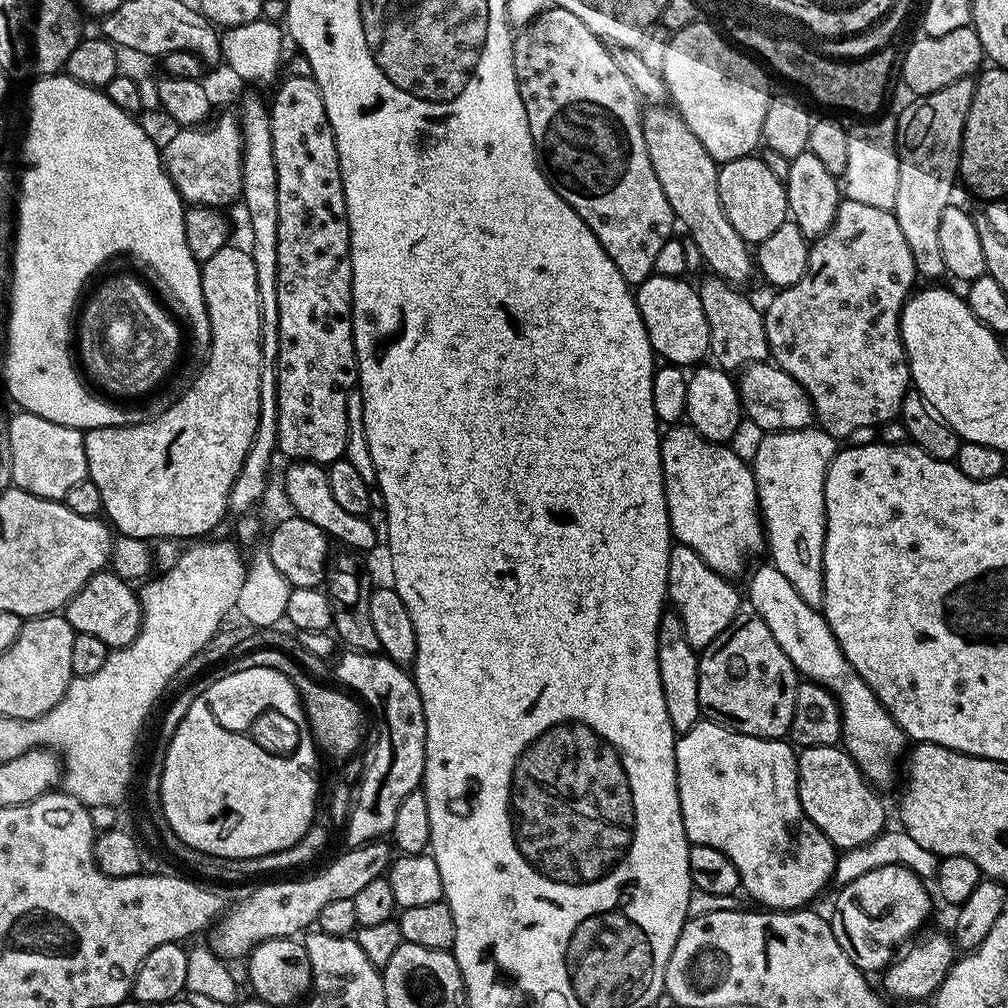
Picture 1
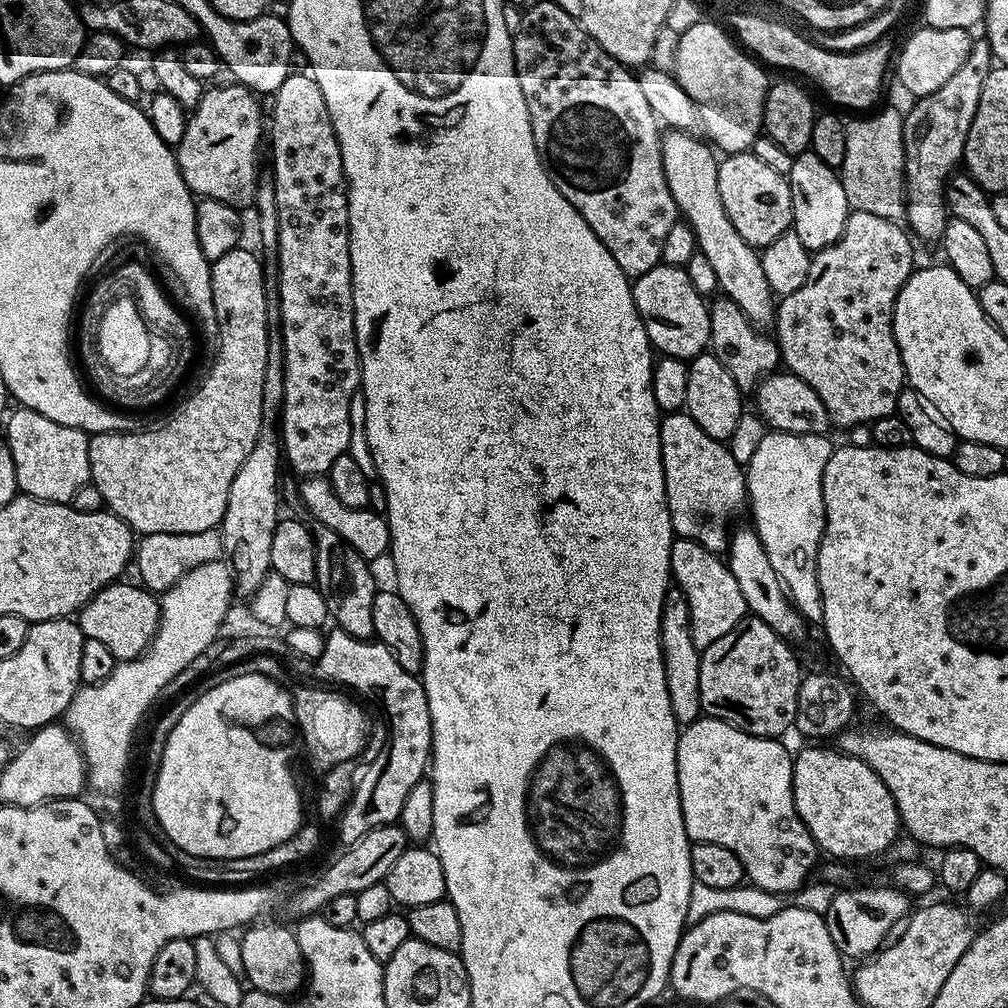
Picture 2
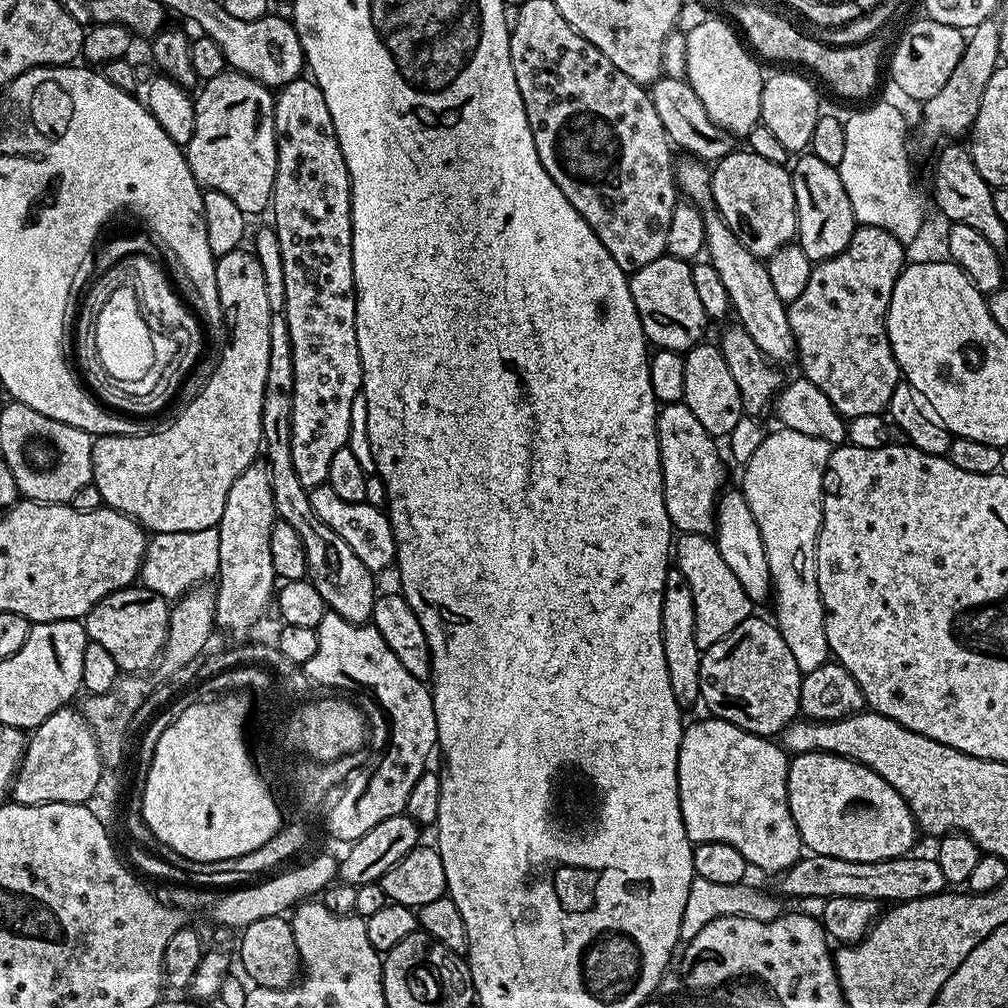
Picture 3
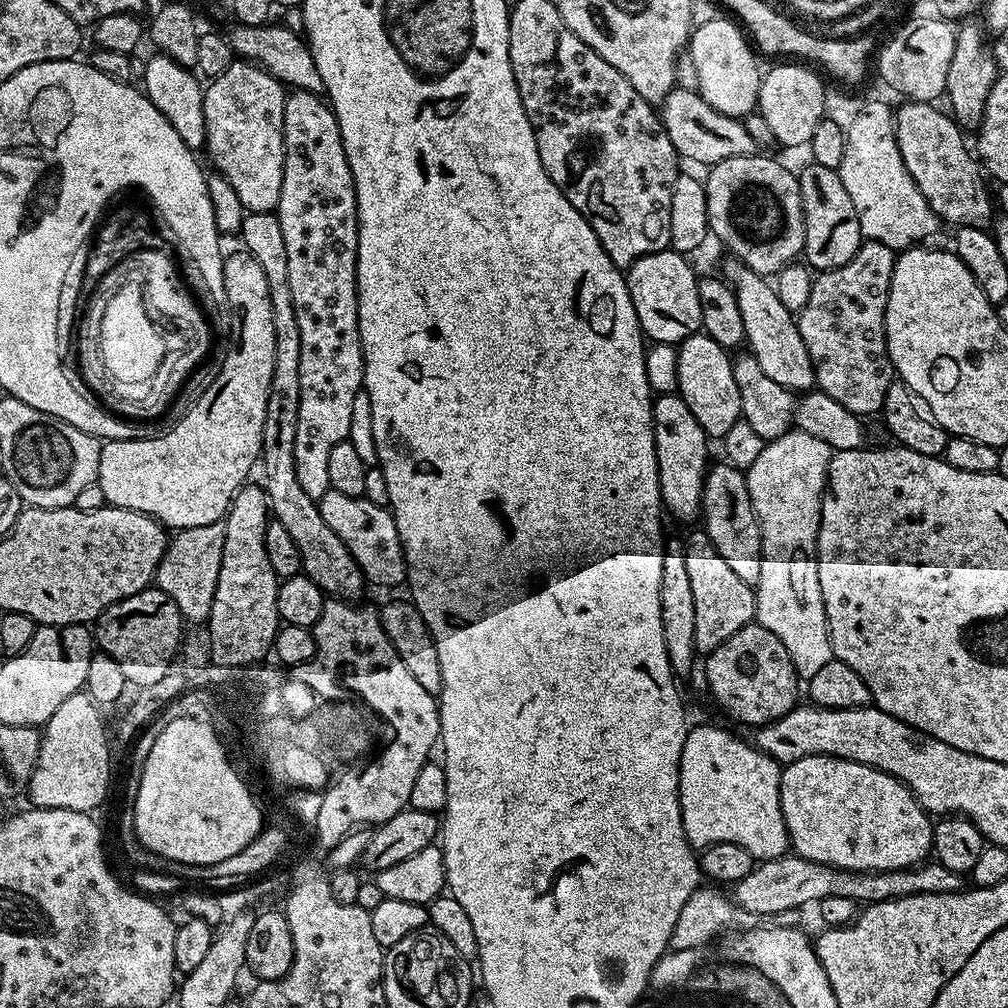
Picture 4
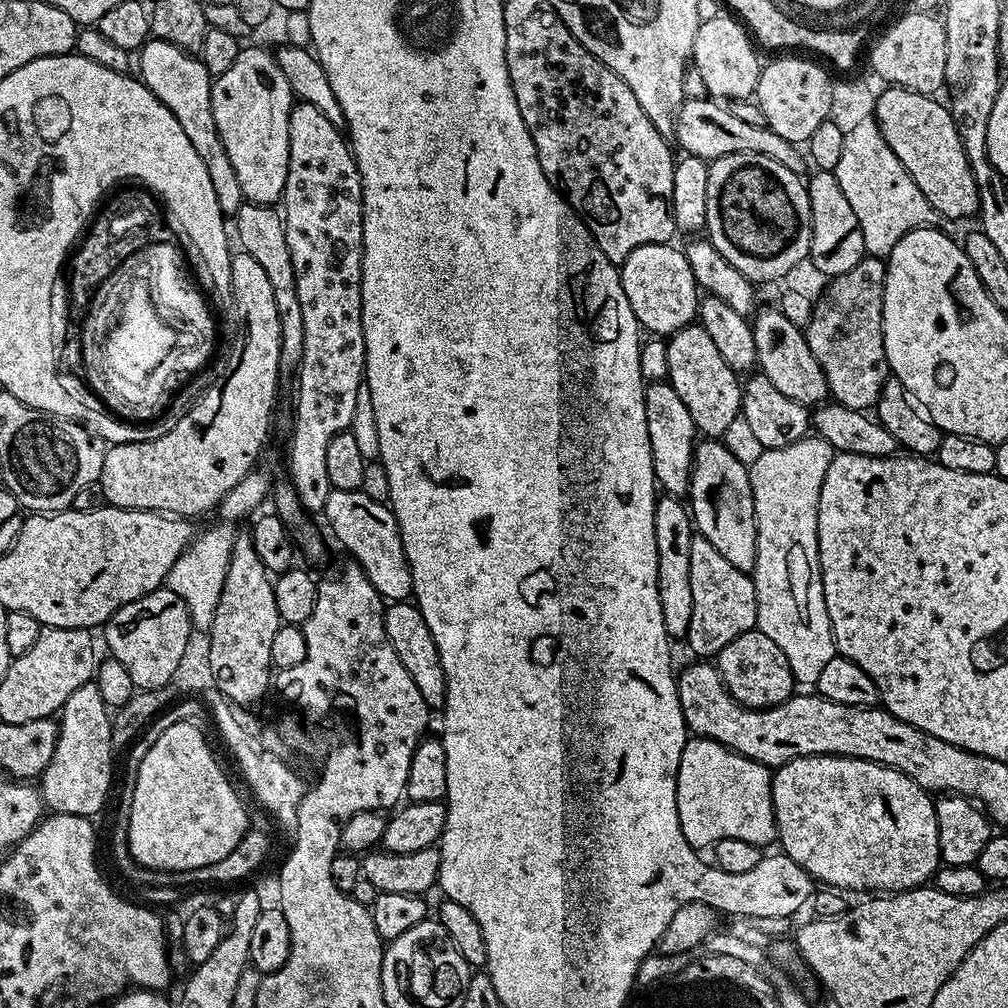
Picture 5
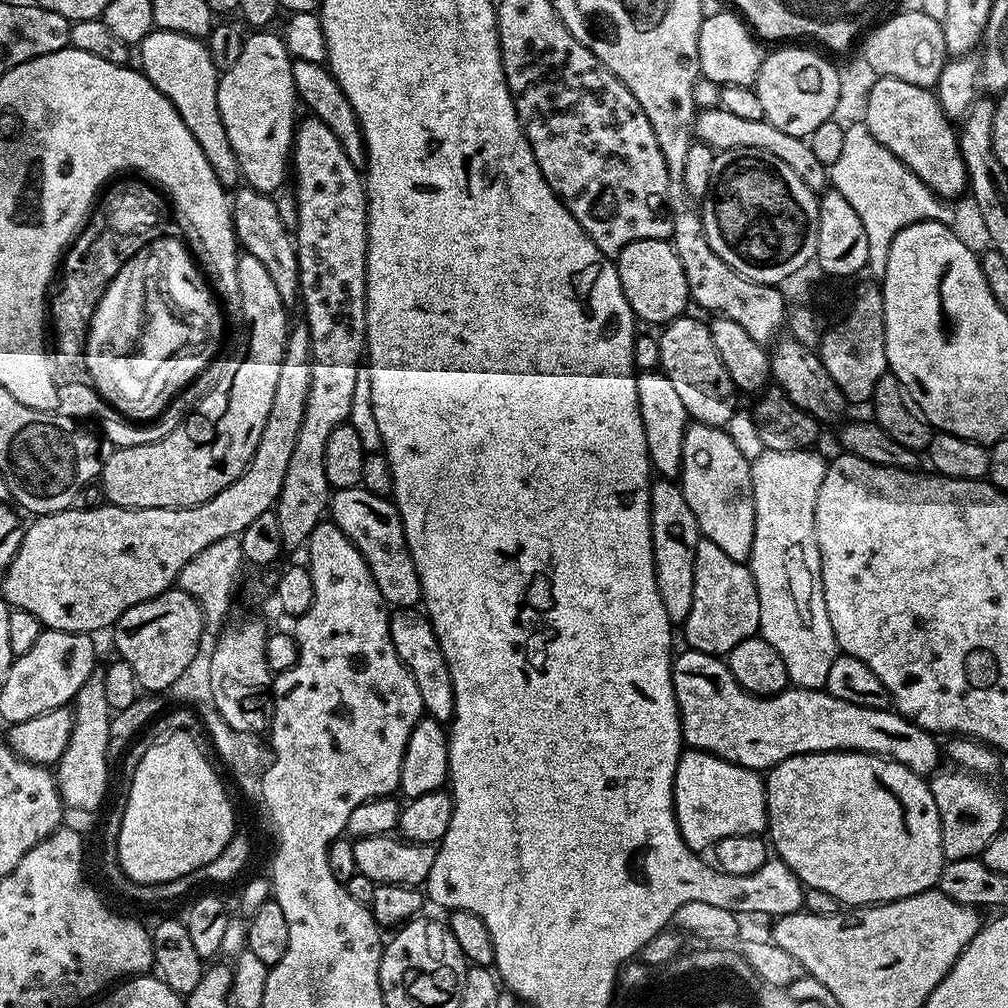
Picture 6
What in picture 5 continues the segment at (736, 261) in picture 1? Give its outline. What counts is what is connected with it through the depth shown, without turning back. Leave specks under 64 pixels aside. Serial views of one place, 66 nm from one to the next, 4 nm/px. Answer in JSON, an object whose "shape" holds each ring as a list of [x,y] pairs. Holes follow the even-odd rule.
{"shape":[[[761,307],[751,321],[756,347],[756,363],[759,371],[770,378],[772,385],[786,398],[794,398],[794,402],[805,406],[819,406],[829,399],[830,393],[826,374],[822,374],[822,366],[818,366],[818,358],[810,351],[805,329],[799,328],[780,312],[779,307]]]}

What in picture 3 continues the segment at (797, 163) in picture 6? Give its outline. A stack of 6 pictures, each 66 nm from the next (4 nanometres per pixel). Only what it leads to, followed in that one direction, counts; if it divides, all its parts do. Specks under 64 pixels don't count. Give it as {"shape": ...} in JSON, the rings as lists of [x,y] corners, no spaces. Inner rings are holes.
{"shape":[[[662,76],[651,85],[649,96],[654,102],[654,108],[658,113],[658,118],[662,120],[662,126],[669,140],[677,149],[686,150],[687,155],[702,162],[718,161],[735,149],[735,137],[710,119],[701,99],[689,86],[687,79]]]}

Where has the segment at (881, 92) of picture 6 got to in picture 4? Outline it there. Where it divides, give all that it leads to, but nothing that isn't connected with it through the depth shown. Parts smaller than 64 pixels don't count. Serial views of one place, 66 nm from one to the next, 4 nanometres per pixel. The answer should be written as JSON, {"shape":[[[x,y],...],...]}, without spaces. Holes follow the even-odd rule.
{"shape":[[[903,101],[895,111],[896,141],[899,153],[906,163],[910,176],[926,198],[927,204],[934,210],[937,217],[943,223],[950,223],[953,227],[974,226],[975,228],[987,229],[994,220],[994,200],[991,191],[987,190],[985,175],[976,161],[971,149],[966,148],[965,135],[957,126],[951,115],[945,111],[940,112],[933,103],[927,101]]]}

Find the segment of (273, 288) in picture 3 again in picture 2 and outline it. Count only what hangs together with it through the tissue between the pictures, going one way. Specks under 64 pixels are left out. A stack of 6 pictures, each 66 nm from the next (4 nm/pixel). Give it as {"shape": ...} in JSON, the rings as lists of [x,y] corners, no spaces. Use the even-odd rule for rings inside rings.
{"shape":[[[317,527],[314,532],[316,549],[314,566],[316,567],[315,586],[326,598],[328,615],[335,627],[341,628],[359,640],[370,640],[376,635],[374,630],[374,598],[378,591],[376,580],[372,577],[369,561],[354,550],[354,546],[342,539],[334,530]]]}

